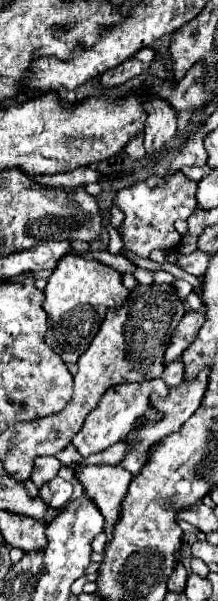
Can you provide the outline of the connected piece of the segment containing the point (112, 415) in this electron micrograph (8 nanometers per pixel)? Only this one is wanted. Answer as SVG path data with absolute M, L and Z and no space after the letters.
M150 380L146 384L120 384L120 386L108 388L104 392L104 396L100 398L100 404L86 416L82 430L74 436L72 444L76 446L76 450L84 458L88 458L90 454L102 452L108 446L120 442L130 432L130 428L134 428L136 420L154 418L154 408L150 408L150 402L148 402L148 396L152 392L168 392L168 390L166 390L164 382L160 382L160 380Z

